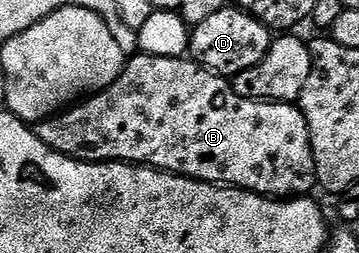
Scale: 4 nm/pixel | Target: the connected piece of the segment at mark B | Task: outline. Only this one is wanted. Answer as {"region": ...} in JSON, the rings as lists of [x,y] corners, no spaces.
{"region":[[[137,54],[132,57],[126,63],[125,68],[119,74],[119,78],[110,88],[105,88],[101,92],[92,93],[88,98],[82,99],[80,102],[74,103],[72,106],[64,109],[60,114],[56,116],[50,116],[49,119],[40,121],[35,128],[37,137],[44,142],[47,146],[51,146],[51,150],[55,150],[59,154],[64,156],[70,156],[72,160],[87,160],[90,164],[104,164],[106,162],[120,162],[122,164],[139,164],[142,166],[148,166],[151,168],[159,168],[163,172],[174,172],[176,176],[190,176],[193,180],[202,180],[208,184],[220,184],[226,188],[242,188],[248,192],[254,192],[260,196],[268,196],[270,198],[305,198],[310,195],[309,192],[312,188],[318,187],[317,171],[315,170],[315,158],[313,157],[313,151],[311,150],[311,142],[309,141],[309,127],[305,121],[305,116],[302,114],[300,107],[293,104],[271,104],[264,100],[248,100],[243,98],[239,94],[235,94],[232,83],[224,76],[218,76],[216,72],[208,72],[206,68],[202,68],[200,64],[193,63],[189,58],[167,58],[166,56],[146,56],[144,54]]]}

